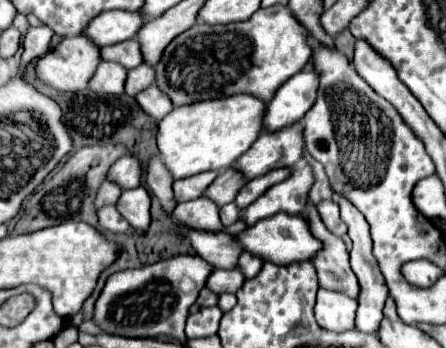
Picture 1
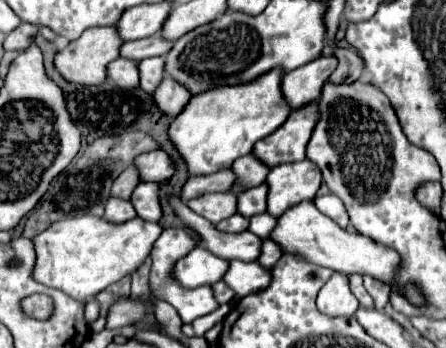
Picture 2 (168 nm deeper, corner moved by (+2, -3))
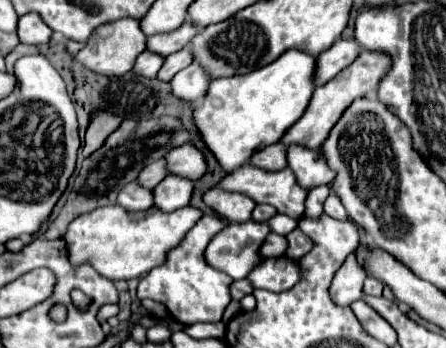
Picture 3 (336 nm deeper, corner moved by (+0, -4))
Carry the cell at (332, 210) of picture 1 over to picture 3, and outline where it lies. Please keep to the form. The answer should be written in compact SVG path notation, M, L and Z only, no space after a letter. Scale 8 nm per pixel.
M331 193L331 195L327 197L323 209L325 209L327 215L331 215L331 217L335 217L335 219L347 219L347 211L345 211L341 199L339 199L335 193Z

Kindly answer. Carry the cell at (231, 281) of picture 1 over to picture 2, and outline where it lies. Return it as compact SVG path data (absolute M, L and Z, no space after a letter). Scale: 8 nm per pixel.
M231 262L223 282L235 292L237 298L243 298L269 286L269 270L261 270L257 262Z

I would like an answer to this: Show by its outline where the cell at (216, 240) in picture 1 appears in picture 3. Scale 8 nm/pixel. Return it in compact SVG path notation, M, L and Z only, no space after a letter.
M271 233L267 237L267 243L263 243L261 251L263 251L263 257L281 257L287 253L287 239L283 235Z

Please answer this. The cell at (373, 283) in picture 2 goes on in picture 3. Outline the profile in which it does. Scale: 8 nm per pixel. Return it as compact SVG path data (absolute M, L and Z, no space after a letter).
M367 277L364 281L363 293L365 293L365 295L375 295L375 297L379 297L383 288L384 285L381 281L377 281L377 279L372 277Z

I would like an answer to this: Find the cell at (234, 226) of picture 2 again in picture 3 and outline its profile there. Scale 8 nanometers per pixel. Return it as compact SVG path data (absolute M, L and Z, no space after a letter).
M229 223L211 239L205 259L211 267L227 273L235 281L245 279L263 261L261 245L269 233L269 223Z

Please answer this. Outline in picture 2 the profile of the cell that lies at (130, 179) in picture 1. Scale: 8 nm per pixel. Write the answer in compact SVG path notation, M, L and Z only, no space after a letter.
M153 150L137 156L133 160L133 166L137 166L141 182L159 182L173 176L171 160L163 150Z

